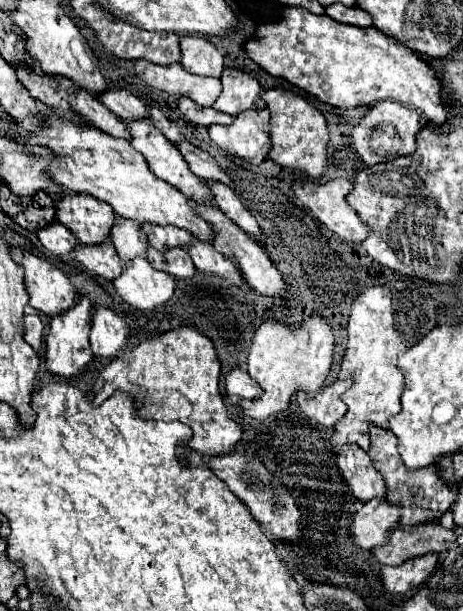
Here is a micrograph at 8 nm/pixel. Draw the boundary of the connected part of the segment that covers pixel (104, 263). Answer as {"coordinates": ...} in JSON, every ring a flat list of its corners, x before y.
{"coordinates":[[107,239,107,243,99,245,99,247,77,245,73,255,81,265,85,265,85,269,91,275,97,275,105,281,113,281,123,273,123,263,121,263,111,239]]}

